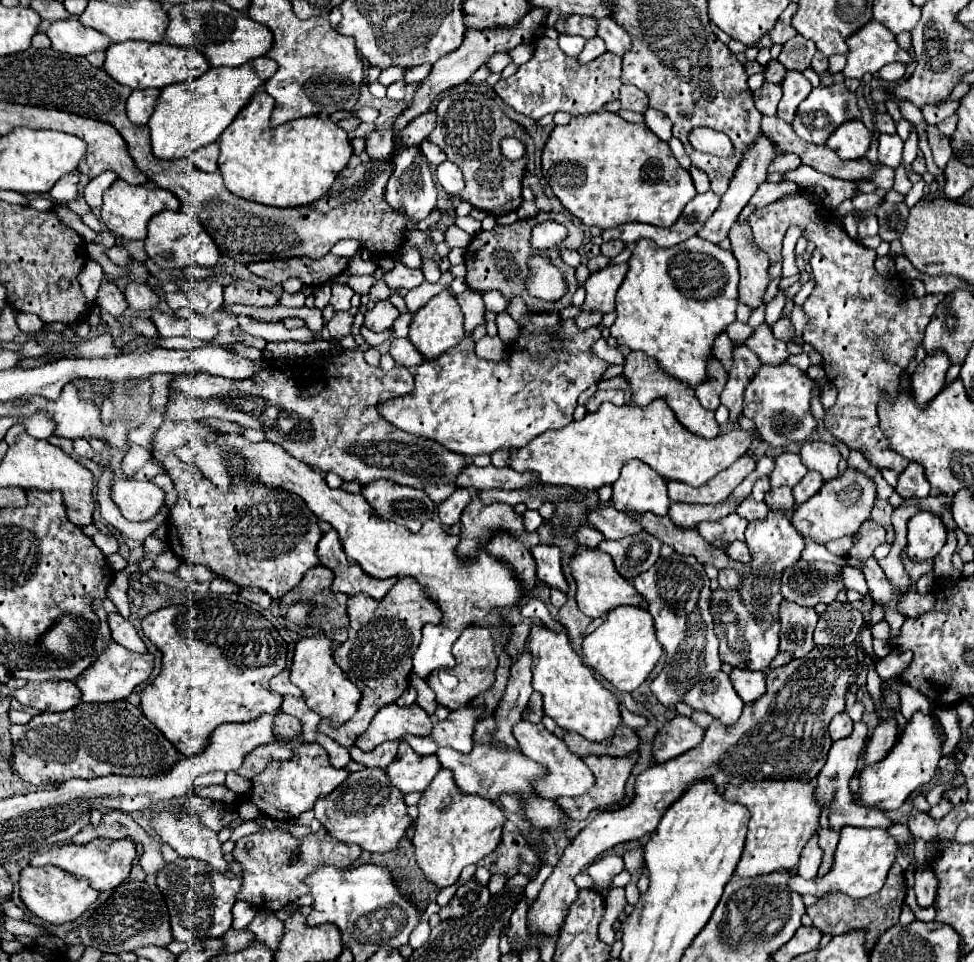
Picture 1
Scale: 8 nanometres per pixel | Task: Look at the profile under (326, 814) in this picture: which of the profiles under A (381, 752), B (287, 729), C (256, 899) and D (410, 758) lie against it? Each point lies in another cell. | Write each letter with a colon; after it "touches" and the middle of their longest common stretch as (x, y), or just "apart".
A: touches (376, 767)
B: apart
C: touches (340, 840)
D: touches (392, 783)

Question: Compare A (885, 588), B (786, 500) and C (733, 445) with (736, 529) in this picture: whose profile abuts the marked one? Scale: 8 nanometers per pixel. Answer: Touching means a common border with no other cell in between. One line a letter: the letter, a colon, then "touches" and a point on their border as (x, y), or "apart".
A: apart
B: apart
C: apart

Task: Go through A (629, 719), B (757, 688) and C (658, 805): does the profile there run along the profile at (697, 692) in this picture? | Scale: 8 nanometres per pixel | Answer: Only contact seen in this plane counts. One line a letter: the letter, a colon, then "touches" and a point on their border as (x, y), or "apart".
A: apart
B: touches (735, 690)
C: touches (734, 722)

